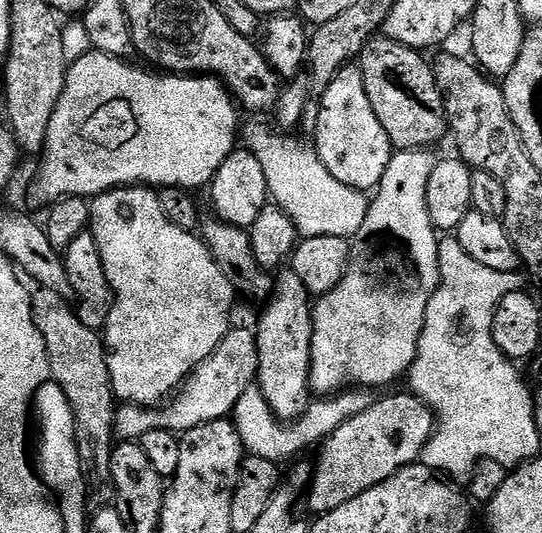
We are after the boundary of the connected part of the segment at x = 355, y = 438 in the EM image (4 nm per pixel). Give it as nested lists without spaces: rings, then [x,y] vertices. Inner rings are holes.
[[[413,393],[380,398],[364,413],[346,421],[321,444],[322,452],[312,469],[308,503],[315,516],[327,515],[340,505],[348,505],[352,497],[368,493],[372,485],[388,481],[392,473],[419,462],[424,445],[434,436],[436,420],[430,406]]]

